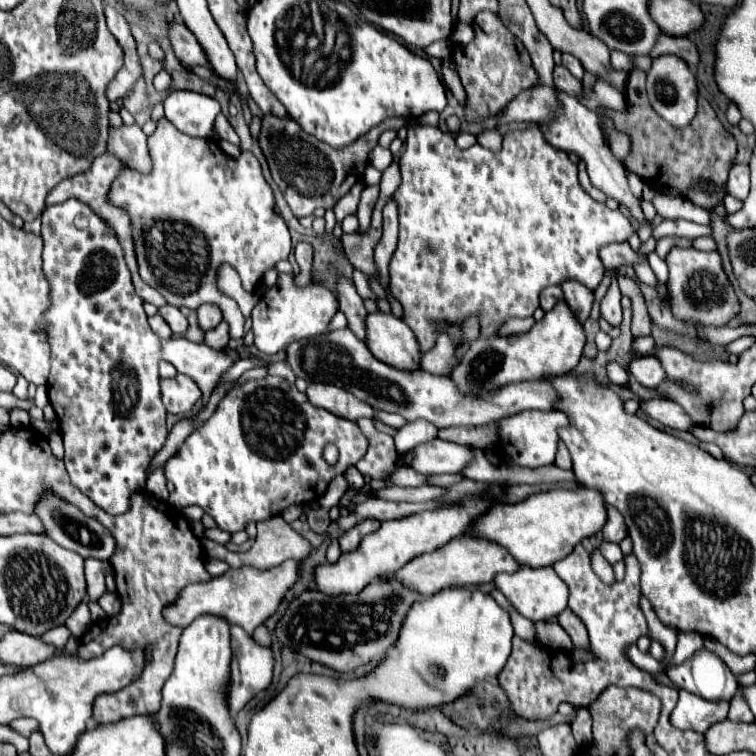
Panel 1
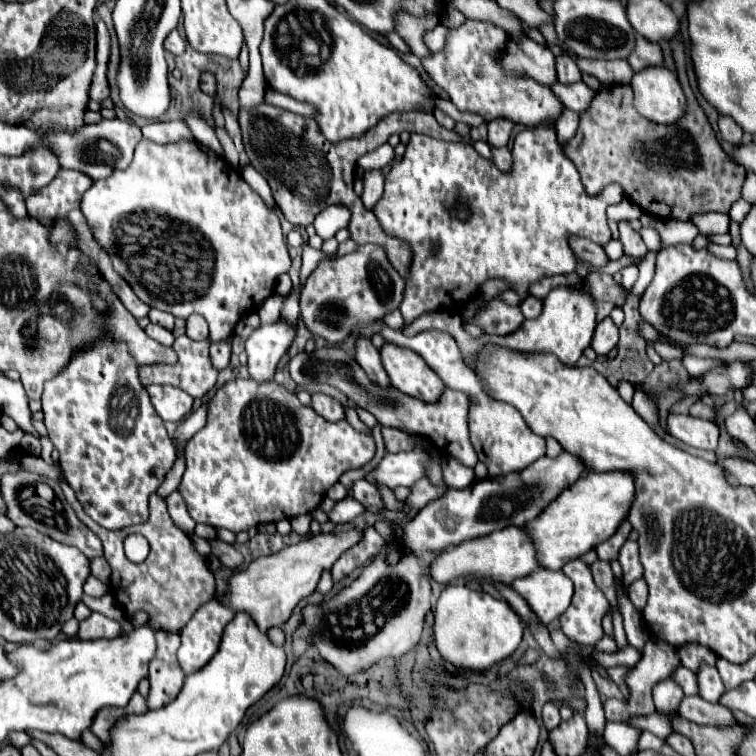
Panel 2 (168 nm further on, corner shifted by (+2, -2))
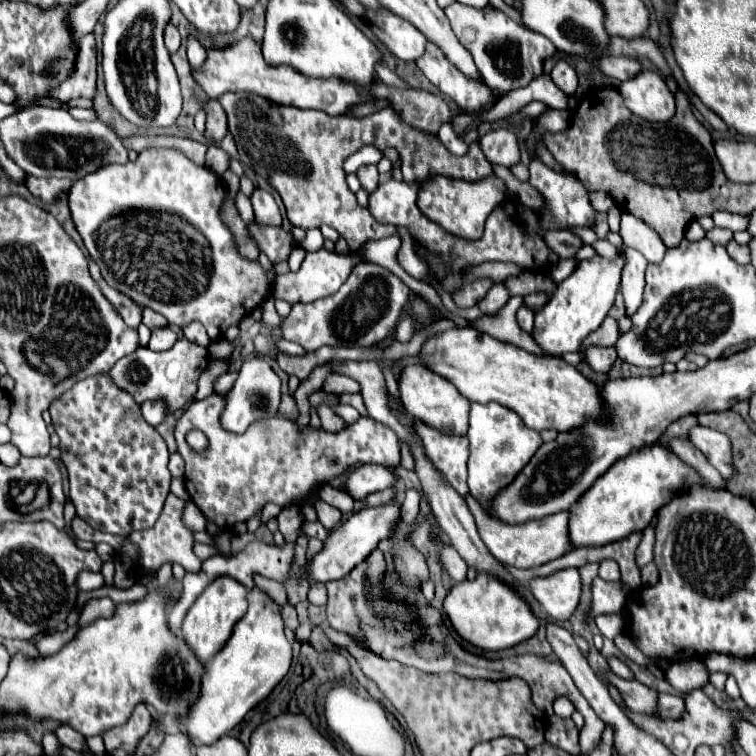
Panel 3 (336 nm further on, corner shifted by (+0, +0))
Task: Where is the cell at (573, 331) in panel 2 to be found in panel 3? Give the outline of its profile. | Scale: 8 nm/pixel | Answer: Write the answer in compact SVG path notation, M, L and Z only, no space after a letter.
M619 249L617 259L605 259L601 255L595 255L589 261L579 261L575 271L557 285L549 303L541 311L537 311L535 329L531 333L533 339L545 349L545 353L559 357L563 353L579 351L581 341L589 333L599 329L609 309L613 307L621 283L623 265L625 265L623 249Z

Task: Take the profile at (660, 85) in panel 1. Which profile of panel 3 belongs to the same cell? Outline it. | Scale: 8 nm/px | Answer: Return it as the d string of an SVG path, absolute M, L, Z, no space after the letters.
M641 71L633 79L623 81L619 93L629 111L647 121L669 121L675 113L675 97L655 71Z

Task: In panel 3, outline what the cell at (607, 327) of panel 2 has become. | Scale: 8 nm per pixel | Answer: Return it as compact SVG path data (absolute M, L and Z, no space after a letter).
M603 347L587 349L587 363L595 373L605 373L607 375L611 371L615 359L617 359L617 355L615 355L613 347L609 347L609 349L603 349Z

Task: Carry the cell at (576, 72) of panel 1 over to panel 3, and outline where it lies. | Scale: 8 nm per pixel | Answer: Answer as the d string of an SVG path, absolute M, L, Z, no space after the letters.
M557 61L551 69L551 79L553 83L565 93L565 95L573 95L577 89L577 73L573 67L569 67L565 61Z

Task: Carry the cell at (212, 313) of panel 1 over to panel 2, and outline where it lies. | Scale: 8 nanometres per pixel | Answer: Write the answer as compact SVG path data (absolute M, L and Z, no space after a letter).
M191 315L187 319L187 335L195 341L199 339L209 339L209 327L207 321L201 315Z

